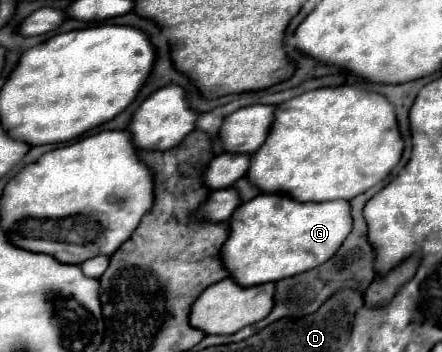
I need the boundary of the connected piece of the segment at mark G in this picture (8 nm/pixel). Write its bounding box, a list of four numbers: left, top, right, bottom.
[222,194,352,286]

